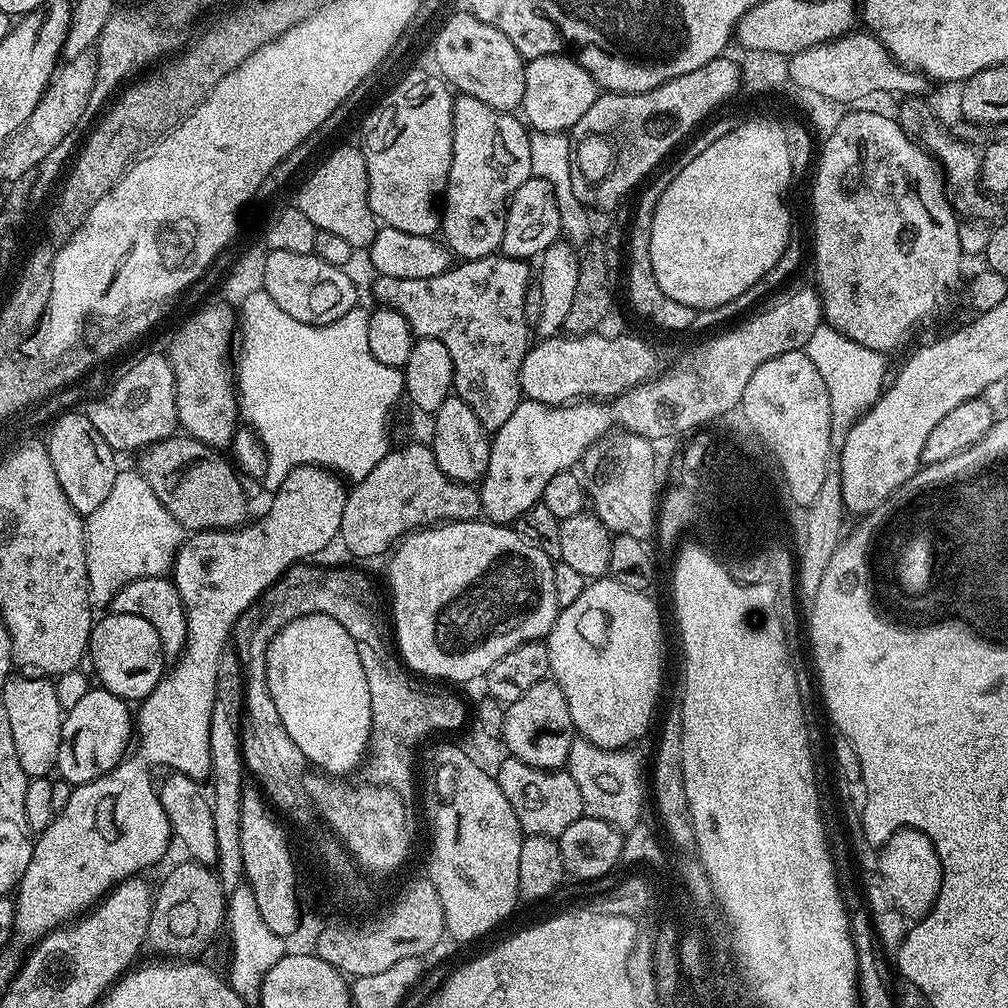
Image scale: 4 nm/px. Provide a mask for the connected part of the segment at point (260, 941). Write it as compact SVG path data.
M241 886L227 897L226 900L226 936L232 947L232 957L228 960L226 979L228 985L250 1006L259 1005L262 982L266 974L270 974L270 966L286 955L284 951L284 937L274 934L262 922L256 909L254 894L251 888Z

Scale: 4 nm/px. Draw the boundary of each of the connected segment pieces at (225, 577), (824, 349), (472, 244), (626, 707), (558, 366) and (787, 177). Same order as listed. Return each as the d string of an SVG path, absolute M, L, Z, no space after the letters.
M303 464L294 469L286 479L282 482L282 486L275 489L272 500L272 505L268 508L268 513L261 520L253 519L251 522L245 523L239 528L217 528L211 532L193 532L185 539L184 543L176 551L175 561L170 569L171 579L174 581L178 594L182 598L182 606L186 610L186 630L188 637L186 638L186 646L183 652L180 653L175 661L176 669L169 671L163 680L158 682L158 686L154 686L154 690L146 697L145 700L139 701L138 707L134 712L134 751L127 758L123 759L120 764L110 769L108 773L94 778L93 781L88 781L85 784L75 785L70 794L70 802L59 805L55 818L50 822L50 826L46 831L39 833L35 837L32 846L32 857L30 858L30 866L26 870L26 874L20 879L20 886L14 893L14 903L16 905L16 927L14 929L15 939L21 940L22 943L31 945L48 933L53 932L56 928L61 927L81 916L88 911L89 908L96 907L116 885L123 880L128 880L131 876L138 876L146 872L146 868L152 868L164 855L168 852L168 843L173 843L172 823L166 818L166 810L160 808L160 798L158 795L157 785L152 785L152 768L156 768L159 764L165 764L165 769L181 772L186 774L191 780L200 782L211 773L211 752L210 752L210 728L211 728L211 711L214 710L216 679L218 678L219 662L223 657L224 652L229 647L230 637L232 635L232 627L238 622L238 618L243 612L250 607L253 602L258 600L268 588L279 581L280 575L291 568L293 564L311 561L316 558L323 548L328 548L340 535L340 527L342 526L342 510L346 506L346 484L341 477L335 472L329 472L326 468L319 468L313 464Z
M822 322L818 326L818 330L814 330L814 334L810 334L810 342L802 351L810 358L810 362L814 362L819 376L822 377L822 382L826 382L826 394L830 394L830 436L836 436L836 444L840 444L840 436L846 436L853 424L876 403L876 399L884 391L886 387L885 357L879 352L846 338L846 334L834 330L827 322Z
M457 95L452 101L452 113L454 114L452 127L454 146L448 185L444 187L442 197L442 240L453 257L461 261L477 260L500 252L508 201L512 199L514 190L518 190L518 186L522 186L522 182L526 182L532 175L528 141L530 132L519 115L494 110L486 106L486 102L478 102L478 98L473 96Z
M596 578L585 583L582 595L570 606L560 609L560 616L548 632L550 676L566 694L572 727L583 739L603 748L627 748L648 732L660 683L664 680L664 624L660 612L647 591L622 586L611 578Z
M557 334L533 343L520 367L520 390L539 404L562 405L581 398L611 398L622 395L626 386L635 386L651 377L652 352L640 340L591 334Z
M748 120L706 146L694 162L679 165L680 173L665 183L662 198L654 206L650 226L654 278L668 298L697 310L717 308L750 290L782 258L792 236L792 216L784 205L784 191L794 175L793 155L787 134L774 121Z

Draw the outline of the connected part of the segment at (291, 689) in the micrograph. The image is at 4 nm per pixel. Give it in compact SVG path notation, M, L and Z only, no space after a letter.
M306 614L300 616L296 620L290 621L281 632L277 632L275 638L268 644L268 652L265 656L266 662L266 678L270 686L270 698L274 702L274 706L278 710L278 718L282 718L282 726L286 730L286 734L294 740L295 746L304 755L305 761L309 765L317 764L324 772L333 772L334 775L340 776L343 772L354 773L361 767L362 757L368 750L368 739L372 733L371 722L371 698L370 686L367 685L366 673L362 668L361 659L358 658L358 646L356 639L349 634L346 626L342 626L342 622L338 622L334 618L330 618L326 614Z

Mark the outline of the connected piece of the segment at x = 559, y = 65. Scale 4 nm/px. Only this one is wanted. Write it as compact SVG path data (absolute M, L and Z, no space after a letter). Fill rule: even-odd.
M568 54L539 56L527 61L524 66L526 90L522 116L529 129L537 132L567 133L594 106L598 86L582 65ZM528 119L528 120L527 120Z

